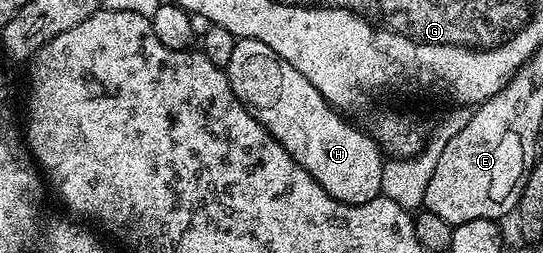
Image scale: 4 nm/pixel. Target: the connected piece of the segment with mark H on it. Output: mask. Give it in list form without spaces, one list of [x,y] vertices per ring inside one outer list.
[[[236,39],[233,45],[233,58],[225,68],[227,79],[233,93],[245,105],[247,112],[253,116],[270,133],[275,140],[333,197],[342,203],[368,203],[381,195],[381,169],[385,162],[384,152],[366,130],[358,131],[351,123],[342,119],[340,112],[328,103],[327,98],[313,86],[289,61],[285,61],[269,45],[261,45],[256,39]]]

